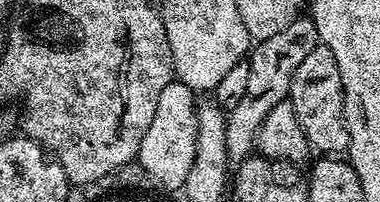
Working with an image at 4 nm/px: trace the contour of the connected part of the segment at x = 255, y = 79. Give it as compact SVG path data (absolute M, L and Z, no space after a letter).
M298 18L285 30L278 31L273 38L265 38L254 45L249 56L249 87L245 90L245 98L241 98L241 102L237 102L237 106L233 106L226 113L225 138L227 155L232 165L239 166L252 155L259 138L261 122L265 122L273 106L290 97L293 74L297 74L297 66L301 66L301 62L305 62L305 57L309 55L309 50L319 44L314 19L306 19Z

